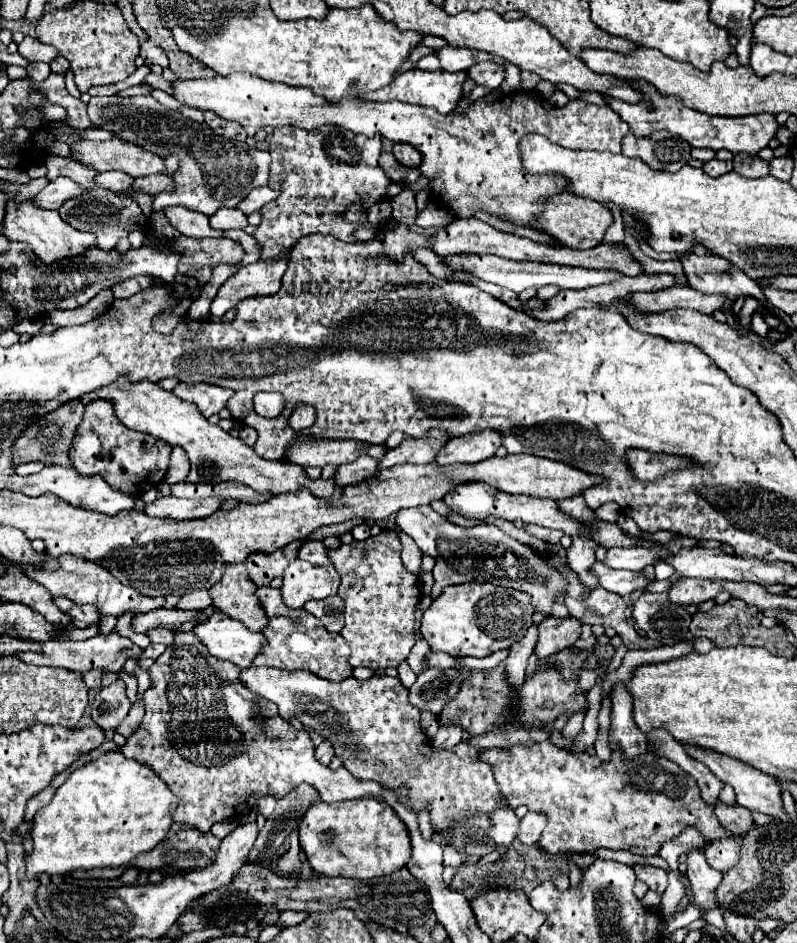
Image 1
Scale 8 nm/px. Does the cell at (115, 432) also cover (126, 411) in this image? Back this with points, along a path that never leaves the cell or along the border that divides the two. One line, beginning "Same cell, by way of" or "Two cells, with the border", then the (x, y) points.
Two cells, with the border (85, 406), (97, 399), (110, 401), (110, 404), (113, 404), (114, 416), (117, 416), (117, 419), (126, 428), (158, 437)

